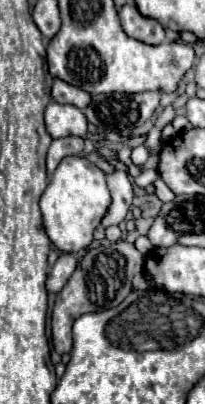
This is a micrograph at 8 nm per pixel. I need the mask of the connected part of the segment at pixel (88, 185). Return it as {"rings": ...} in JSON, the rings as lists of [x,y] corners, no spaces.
{"rings":[[[66,156],[54,174],[40,200],[46,232],[52,244],[60,252],[78,252],[92,242],[92,230],[100,224],[110,208],[110,192],[106,186],[106,174],[82,156]]]}

